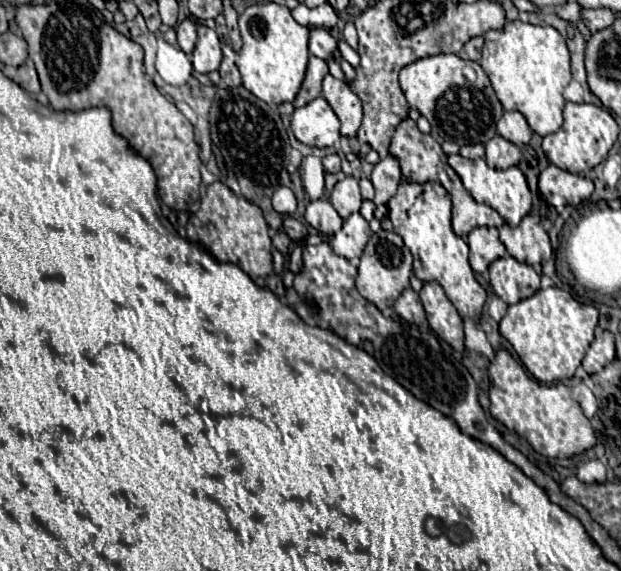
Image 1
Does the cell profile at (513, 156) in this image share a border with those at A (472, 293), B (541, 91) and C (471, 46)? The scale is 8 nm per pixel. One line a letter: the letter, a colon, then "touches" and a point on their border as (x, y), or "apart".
A: apart
B: apart
C: apart

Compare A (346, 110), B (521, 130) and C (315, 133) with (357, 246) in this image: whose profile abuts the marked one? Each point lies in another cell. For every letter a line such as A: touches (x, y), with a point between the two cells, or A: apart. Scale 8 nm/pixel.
A: apart
B: apart
C: apart

